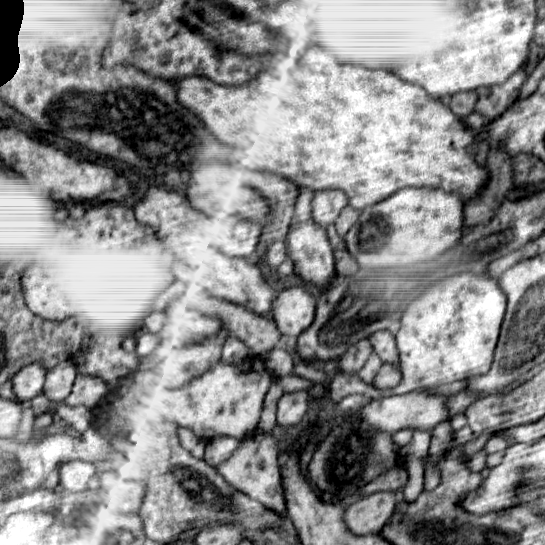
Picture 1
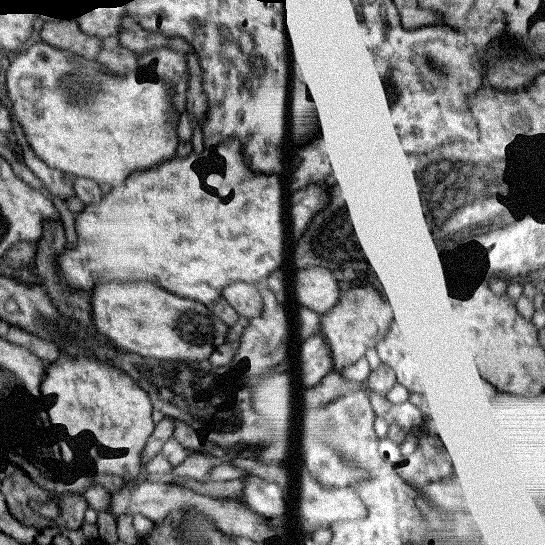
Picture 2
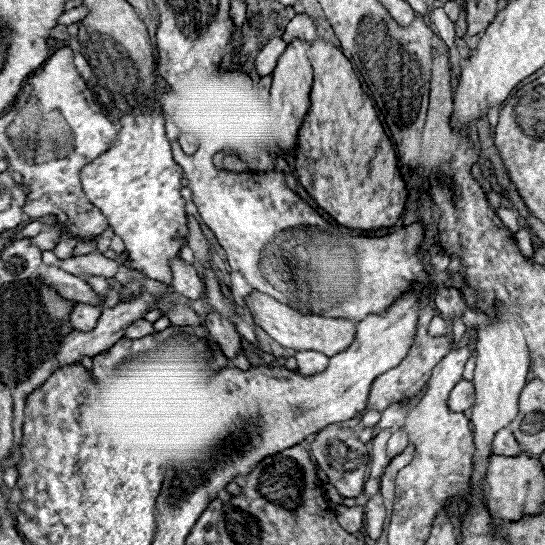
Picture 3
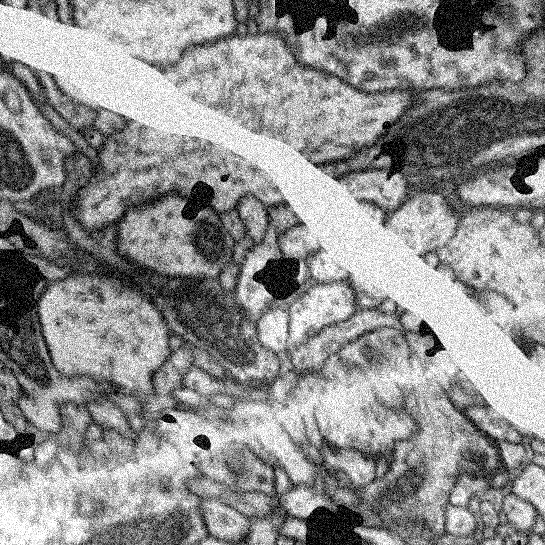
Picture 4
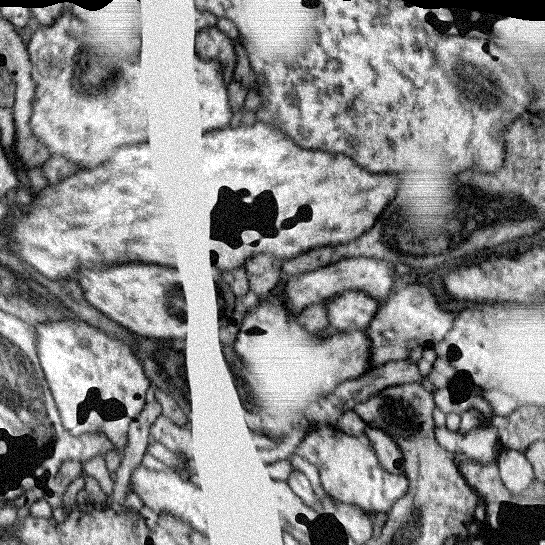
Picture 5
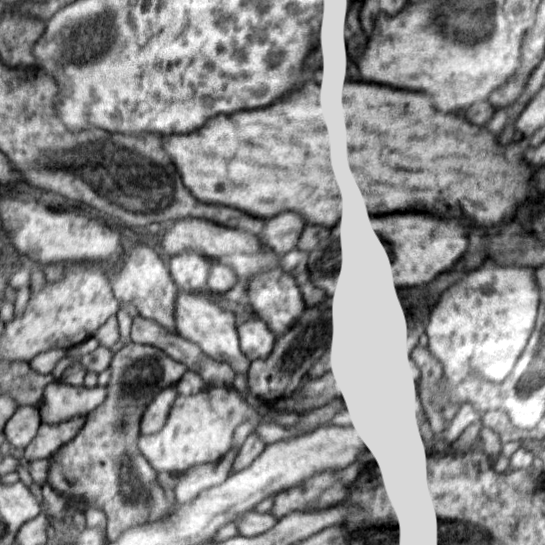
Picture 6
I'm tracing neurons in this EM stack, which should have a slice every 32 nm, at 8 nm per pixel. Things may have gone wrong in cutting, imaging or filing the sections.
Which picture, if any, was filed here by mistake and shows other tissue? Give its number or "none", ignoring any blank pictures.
3

